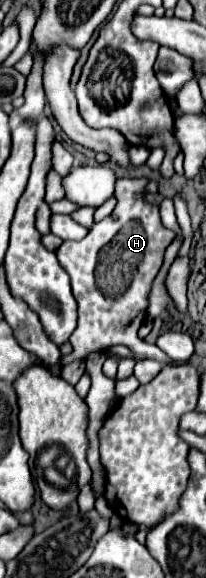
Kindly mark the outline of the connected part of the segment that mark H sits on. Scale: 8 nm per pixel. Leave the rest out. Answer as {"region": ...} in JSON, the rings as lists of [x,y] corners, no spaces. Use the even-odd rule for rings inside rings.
{"region":[[[119,178],[114,192],[117,198],[115,210],[107,218],[103,218],[99,224],[95,224],[85,236],[85,240],[63,242],[57,248],[57,258],[63,270],[71,278],[71,288],[79,304],[79,322],[71,336],[73,354],[65,356],[63,364],[69,364],[75,358],[85,358],[89,352],[97,352],[97,350],[103,352],[115,344],[123,344],[123,346],[129,346],[129,350],[133,350],[139,358],[149,358],[149,360],[161,362],[163,366],[173,366],[173,360],[165,352],[161,352],[155,344],[147,344],[145,340],[137,336],[137,330],[143,324],[145,314],[147,314],[147,294],[163,264],[163,252],[175,238],[175,232],[167,230],[161,224],[159,206],[153,206],[145,200],[147,182],[149,182],[147,178]]]}

